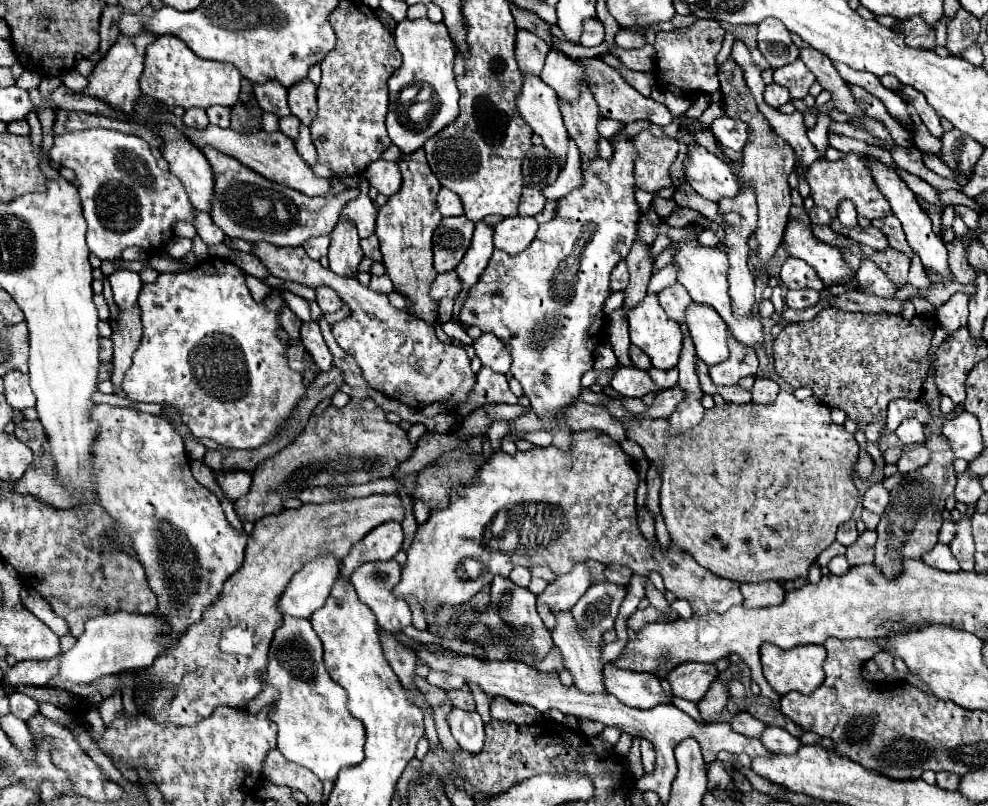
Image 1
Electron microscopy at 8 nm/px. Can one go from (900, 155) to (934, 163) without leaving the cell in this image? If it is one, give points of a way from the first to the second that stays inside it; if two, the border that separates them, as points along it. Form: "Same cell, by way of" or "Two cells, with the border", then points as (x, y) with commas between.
Two cells, with the border (922, 153), (923, 161), (927, 168), (929, 168), (941, 177), (955, 180), (959, 185), (963, 187)

